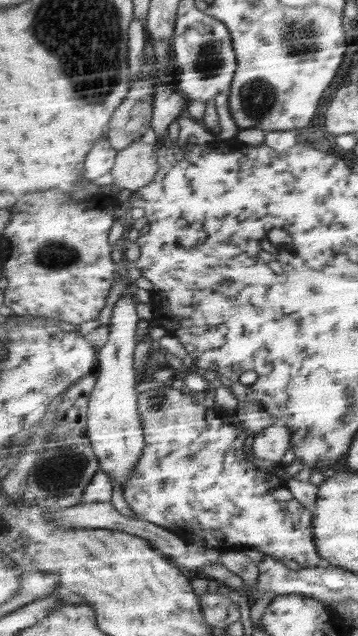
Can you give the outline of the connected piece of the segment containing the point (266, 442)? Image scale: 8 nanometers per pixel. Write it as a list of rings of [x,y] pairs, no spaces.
[[[276,422],[271,427],[256,434],[253,443],[253,451],[262,461],[272,460],[281,465],[287,451],[292,447],[292,429]]]

